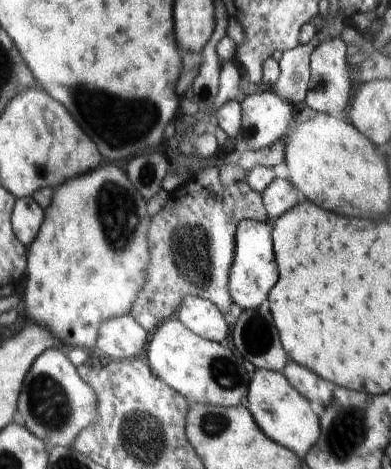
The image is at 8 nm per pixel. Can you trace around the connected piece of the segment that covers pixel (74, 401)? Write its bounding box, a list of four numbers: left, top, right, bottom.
[18,346,97,451]

